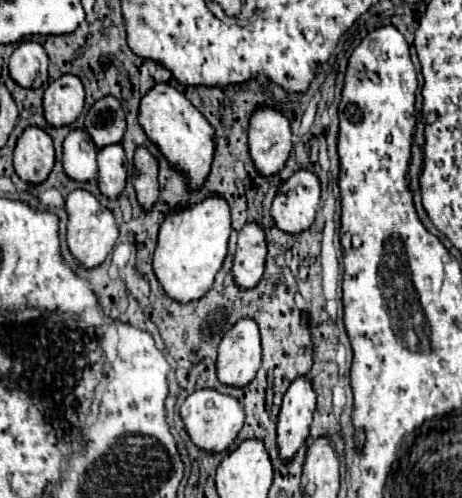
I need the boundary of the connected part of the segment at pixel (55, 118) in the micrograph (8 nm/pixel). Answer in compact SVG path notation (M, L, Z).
M61 75L55 79L43 97L45 119L51 127L71 125L83 111L85 91L75 75Z

